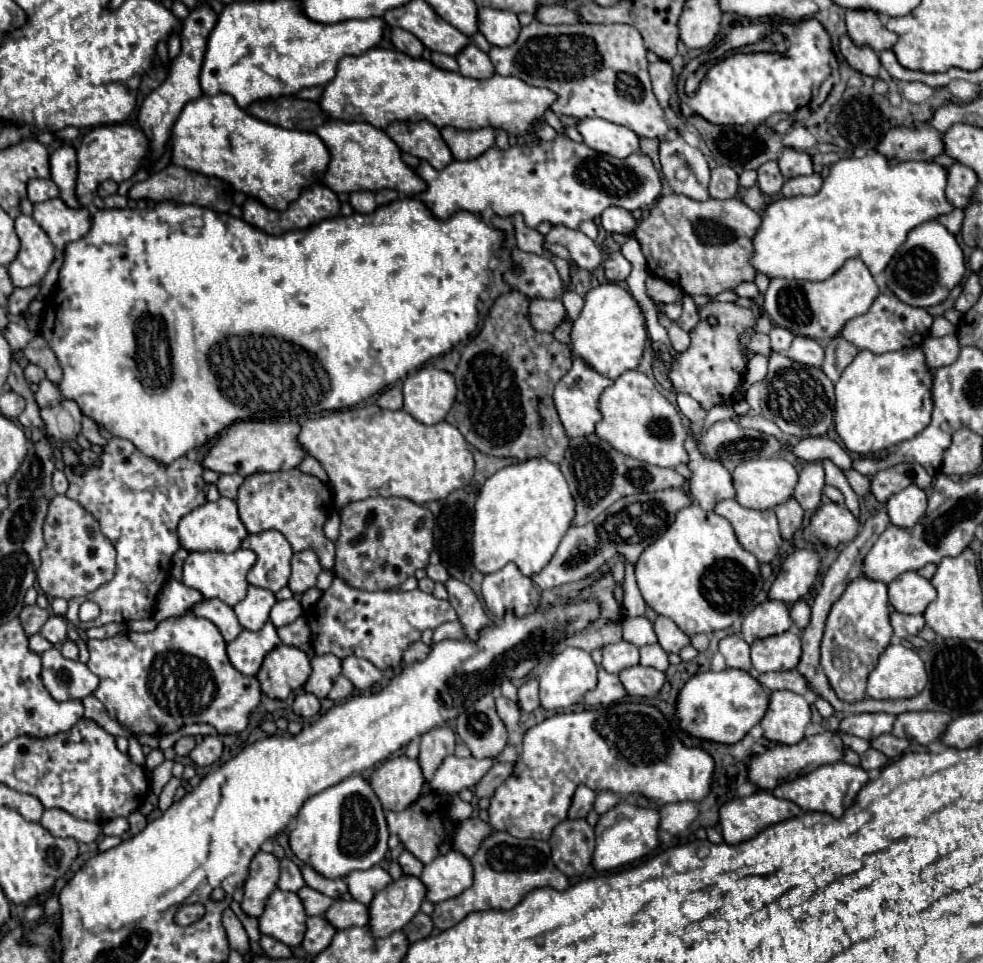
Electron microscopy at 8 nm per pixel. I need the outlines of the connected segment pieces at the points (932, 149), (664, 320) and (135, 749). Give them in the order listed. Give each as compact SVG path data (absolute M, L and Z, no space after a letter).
M893 128L887 132L877 150L899 162L905 160L933 160L945 152L943 134L935 128Z
M657 312L657 316L659 316L659 324L663 324L665 330L669 332L669 338L671 338L673 348L675 348L677 352L685 352L685 350L689 348L689 334L687 334L685 330L681 330L675 322L671 322L665 314L659 314L659 312Z
M129 738L129 756L133 758L133 762L137 762L141 766L145 764L145 754L143 754L143 750L135 738Z

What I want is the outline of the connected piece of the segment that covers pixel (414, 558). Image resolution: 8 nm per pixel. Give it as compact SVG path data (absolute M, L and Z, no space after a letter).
M367 498L341 512L341 534L335 542L335 572L361 590L391 590L415 570L429 564L433 550L433 514L407 498Z

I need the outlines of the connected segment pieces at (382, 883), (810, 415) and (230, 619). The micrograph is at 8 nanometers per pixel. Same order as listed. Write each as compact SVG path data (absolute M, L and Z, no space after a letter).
M373 866L365 872L351 872L345 880L349 886L349 894L365 904L369 904L377 892L385 890L393 882L389 872L381 866Z
M773 352L769 358L769 376L763 382L749 386L747 402L763 418L775 422L783 430L783 434L795 438L807 438L807 436L823 436L827 432L829 424L833 422L835 394L833 394L833 382L825 376L823 370L813 366L803 368L801 364L789 360L787 356Z
M217 598L197 602L197 604L191 608L191 612L193 612L195 616L199 616L199 618L211 620L211 622L221 630L225 642L235 640L235 638L239 636L239 632L243 630L241 624L239 624L239 620L237 620L237 616L235 616L235 612L233 612L233 608L227 606L225 602L217 600Z

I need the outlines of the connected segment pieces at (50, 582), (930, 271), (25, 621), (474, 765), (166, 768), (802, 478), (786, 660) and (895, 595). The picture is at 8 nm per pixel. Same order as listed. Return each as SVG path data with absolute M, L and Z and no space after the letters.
M53 496L43 524L45 548L41 550L41 566L37 582L49 600L85 596L115 576L115 548L101 532L99 522L79 502L67 496Z
M935 220L917 226L917 230L911 230L905 244L895 252L895 256L885 268L887 288L901 302L917 308L929 308L945 302L949 292L963 280L963 276L965 276L963 250L957 244L955 236Z
M25 606L25 610L19 614L21 626L23 626L23 630L25 630L27 636L39 634L39 630L47 622L47 618L49 618L49 612L43 610L43 608L39 608L39 606Z
M447 756L435 776L429 780L429 786L439 794L457 794L465 788L473 788L493 766L491 758L457 758Z
M165 760L161 766L157 766L153 770L153 778L151 778L151 790L155 796L161 794L163 786L169 782L171 778L171 768L173 768L173 760Z
M807 464L799 472L799 484L795 488L795 500L801 504L805 512L815 512L823 498L825 474L821 464Z
M795 628L755 640L751 644L751 662L759 674L791 670L801 658L801 640Z
M905 572L889 584L889 602L903 614L923 614L935 596L933 584L917 572Z

